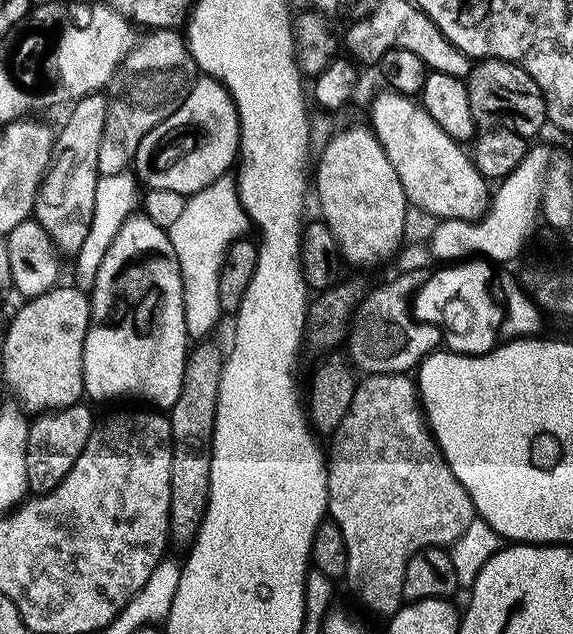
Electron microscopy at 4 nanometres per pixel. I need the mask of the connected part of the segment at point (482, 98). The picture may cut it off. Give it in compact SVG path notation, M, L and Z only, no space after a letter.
M500 58L476 61L465 81L476 127L517 132L531 140L543 125L548 125L547 101L537 80L533 80L533 76L529 76L529 72L525 72L525 68L516 62L506 62Z

